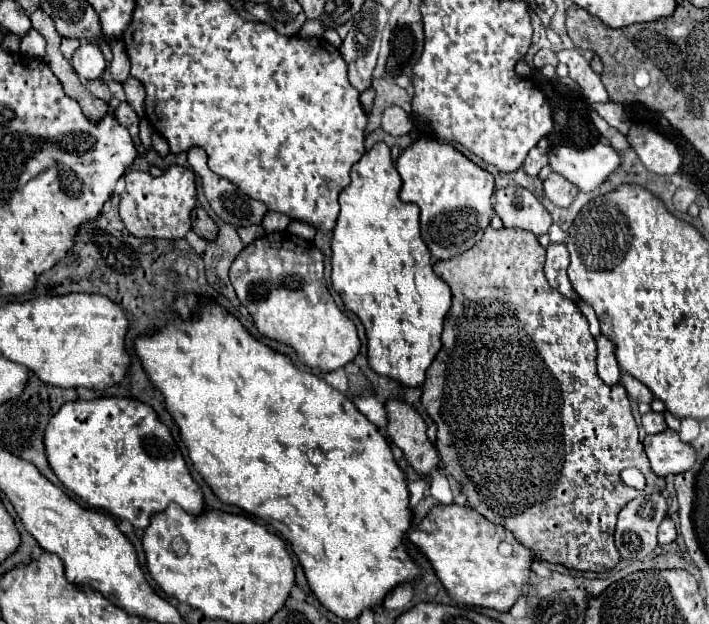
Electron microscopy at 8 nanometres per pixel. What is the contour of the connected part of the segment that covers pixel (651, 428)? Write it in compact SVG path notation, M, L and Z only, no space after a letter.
M647 412L641 416L641 424L645 428L647 434L657 434L657 432L663 432L667 428L665 420L663 420L663 414L659 412Z

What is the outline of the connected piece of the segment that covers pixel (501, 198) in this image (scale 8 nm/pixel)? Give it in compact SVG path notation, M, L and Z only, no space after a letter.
M509 186L495 192L495 212L505 228L523 228L535 236L547 234L553 218L545 206L525 188Z

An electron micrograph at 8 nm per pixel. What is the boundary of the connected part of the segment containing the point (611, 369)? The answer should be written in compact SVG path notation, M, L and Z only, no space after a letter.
M601 334L595 338L597 342L597 372L599 372L599 378L613 386L619 382L619 376L621 376L621 370L619 370L619 364L617 364L617 358L615 358L615 344L611 344L611 340L603 338Z

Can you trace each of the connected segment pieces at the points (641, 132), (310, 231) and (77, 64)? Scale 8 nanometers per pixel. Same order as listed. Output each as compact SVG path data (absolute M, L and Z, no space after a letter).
M633 124L627 138L649 172L659 176L671 176L681 170L683 158L677 144L661 132L643 124Z
M293 220L293 222L287 226L287 230L289 230L291 234L299 236L299 238L305 238L305 240L313 240L313 238L315 238L315 228L309 226L309 224L297 222L297 220Z
M83 42L79 50L73 54L73 70L81 78L87 78L87 80L101 78L105 68L107 68L107 62L103 58L103 52L95 44Z

